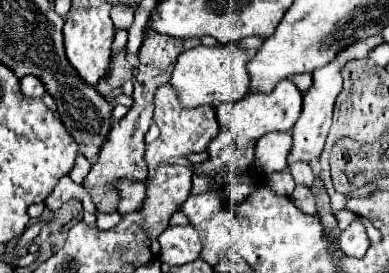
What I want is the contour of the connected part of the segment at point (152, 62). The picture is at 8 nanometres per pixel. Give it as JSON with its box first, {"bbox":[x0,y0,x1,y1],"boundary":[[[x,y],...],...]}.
{"bbox":[85,31,201,213],"boundary":[[[149,31],[145,35],[145,41],[139,49],[139,67],[137,67],[137,77],[135,77],[135,91],[133,91],[133,105],[129,107],[127,115],[119,121],[117,127],[111,129],[111,133],[107,135],[97,161],[91,165],[89,175],[85,177],[85,191],[89,193],[89,197],[93,199],[97,211],[101,213],[115,213],[117,211],[117,203],[121,199],[119,191],[113,187],[113,183],[121,181],[121,179],[135,179],[135,181],[145,181],[147,179],[147,167],[143,161],[143,153],[145,153],[145,143],[143,143],[143,135],[147,133],[151,121],[153,121],[153,97],[157,87],[169,83],[169,77],[173,73],[175,61],[181,55],[181,51],[197,47],[201,43],[199,37],[189,37],[189,39],[177,39],[177,37],[169,37],[169,35],[161,35],[157,31]]]}

